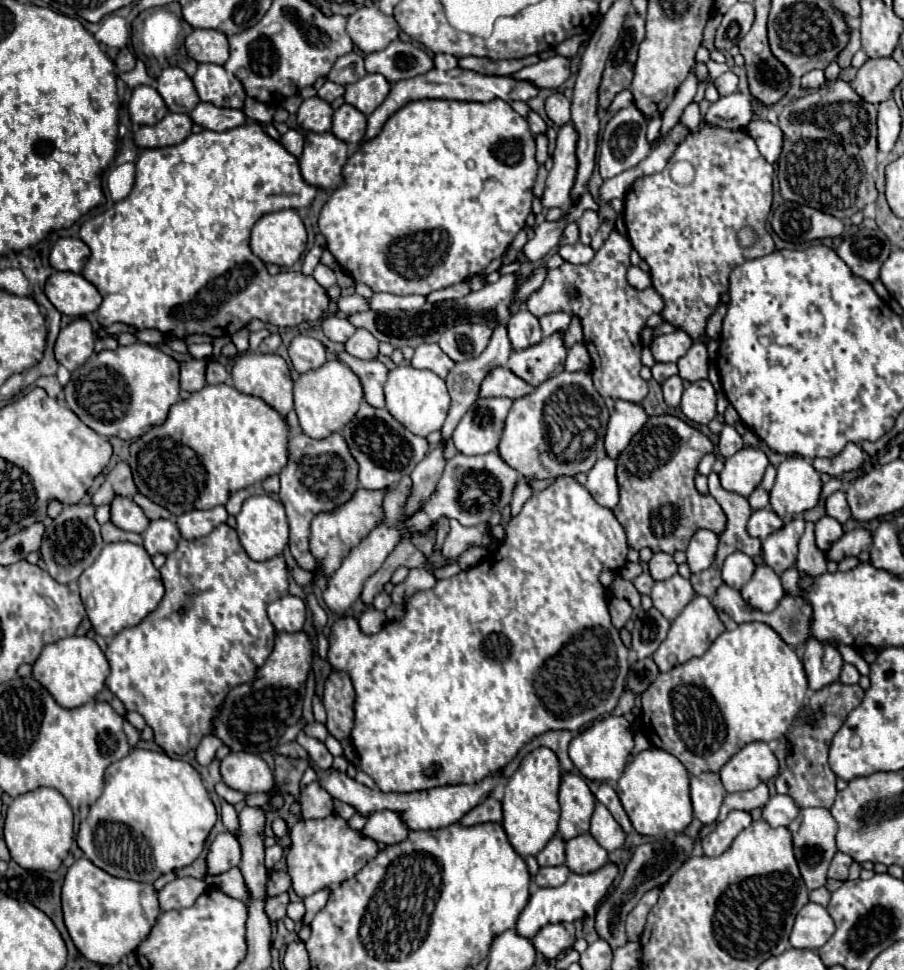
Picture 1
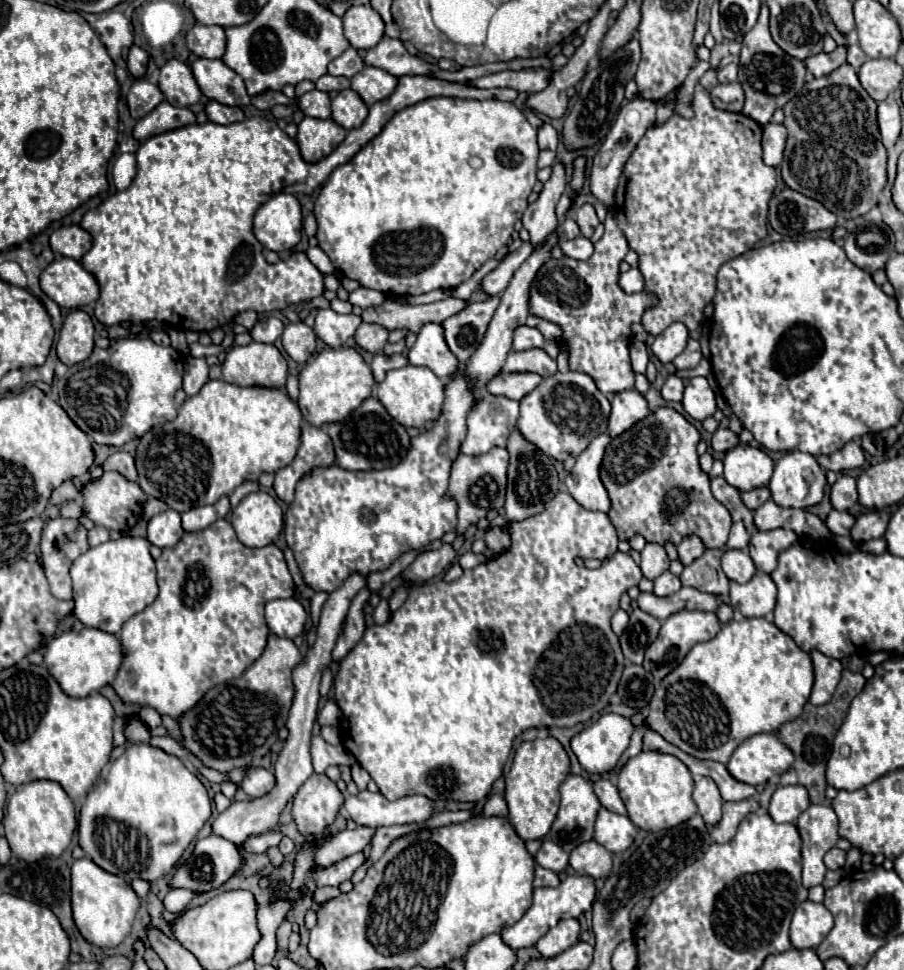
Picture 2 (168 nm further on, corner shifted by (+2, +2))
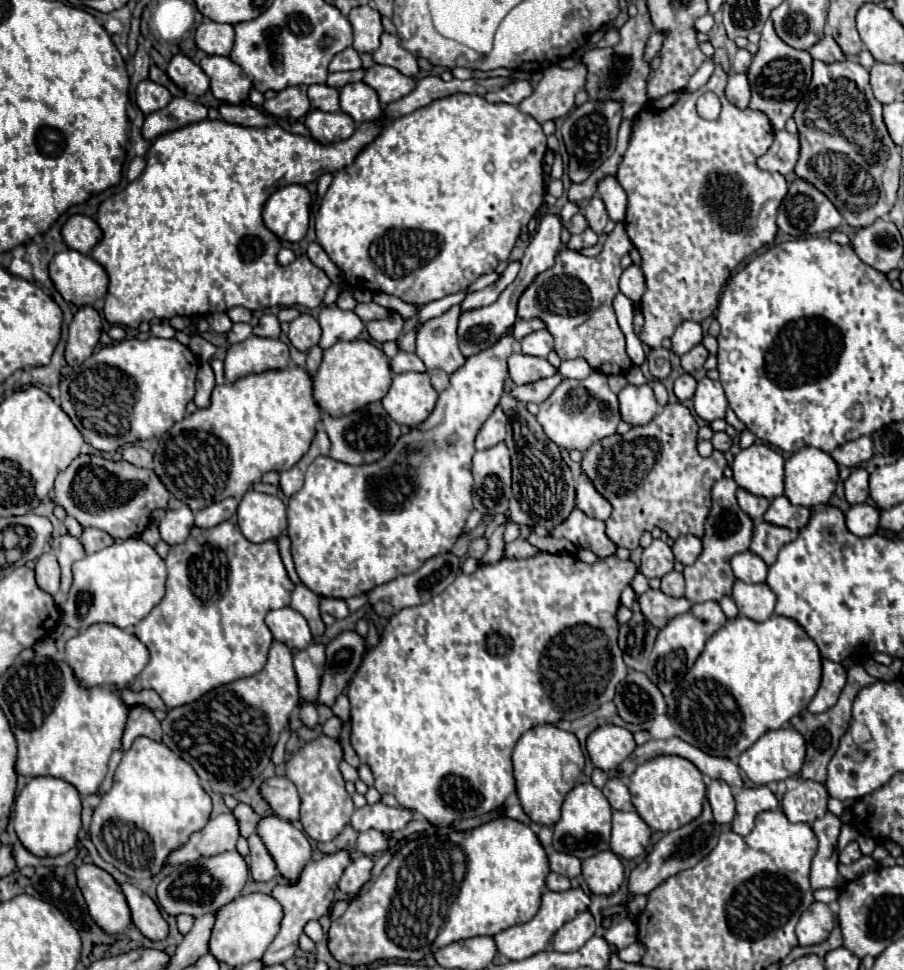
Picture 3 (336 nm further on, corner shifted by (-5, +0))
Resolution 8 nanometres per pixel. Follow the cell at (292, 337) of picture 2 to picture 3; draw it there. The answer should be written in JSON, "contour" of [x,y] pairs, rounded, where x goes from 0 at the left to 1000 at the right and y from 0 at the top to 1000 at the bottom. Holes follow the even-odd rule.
{"contour":[[[334,324],[332,328],[321,332],[319,348],[323,357],[332,363],[341,363],[343,359],[347,359],[354,353],[354,346],[356,346],[354,334],[343,324]]]}

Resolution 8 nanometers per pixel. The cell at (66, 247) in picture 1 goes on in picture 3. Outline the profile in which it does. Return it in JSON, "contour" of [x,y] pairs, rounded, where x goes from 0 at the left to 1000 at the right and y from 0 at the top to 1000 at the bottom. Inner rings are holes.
{"contour":[[[84,221],[71,231],[69,245],[75,256],[86,258],[88,262],[100,262],[100,258],[113,247],[113,237],[102,225]]]}

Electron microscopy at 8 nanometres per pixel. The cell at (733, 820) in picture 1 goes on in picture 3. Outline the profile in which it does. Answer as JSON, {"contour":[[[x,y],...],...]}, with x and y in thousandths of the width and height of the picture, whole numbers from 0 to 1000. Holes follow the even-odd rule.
{"contour":[[[850,810],[819,812],[814,814],[814,841],[810,845],[810,858],[825,862],[834,854],[836,839],[845,835],[858,835],[861,825]]]}

